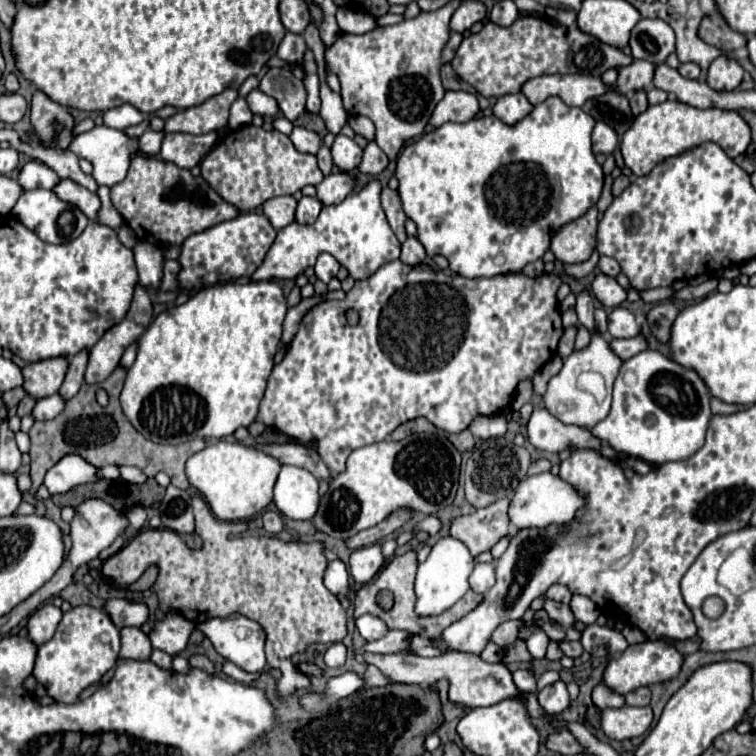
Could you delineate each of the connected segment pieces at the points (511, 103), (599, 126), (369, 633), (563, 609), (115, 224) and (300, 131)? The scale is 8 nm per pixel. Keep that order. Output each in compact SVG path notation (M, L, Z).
M519 92L519 94L505 94L501 98L497 98L495 106L493 106L493 114L503 120L505 124L515 124L521 118L525 118L529 112L533 110L533 106L529 104L529 100Z
M597 122L593 128L593 152L595 154L611 154L617 148L619 140L611 126L605 122Z
M363 614L363 616L355 618L355 626L361 632L361 636L365 640L369 640L369 642L379 640L379 638L383 638L387 634L387 626L379 618L373 618L371 614Z
M545 598L543 610L547 612L549 620L553 620L553 622L561 624L563 628L571 628L571 626L573 626L573 622L575 622L575 618L573 618L573 614L571 614L571 610L569 610L569 606L567 606L567 604L561 604L561 602L555 602L555 600Z
M99 186L97 196L101 198L101 208L99 208L99 214L97 214L97 222L103 224L103 226L109 226L113 230L119 230L125 222L123 222L121 214L117 212L117 208L111 204L109 188L107 186Z
M295 126L293 134L289 138L297 146L297 150L307 152L307 154L317 154L319 148L323 146L323 138L317 132L311 132L311 130L301 128L301 126Z

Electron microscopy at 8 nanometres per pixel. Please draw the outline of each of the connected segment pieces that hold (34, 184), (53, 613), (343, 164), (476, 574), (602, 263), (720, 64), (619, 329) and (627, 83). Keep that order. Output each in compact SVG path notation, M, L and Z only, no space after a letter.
M31 160L17 174L17 182L23 190L35 190L35 188L51 190L59 182L59 176L49 166Z
M53 604L41 606L35 614L29 616L29 622L27 622L29 640L35 646L45 644L55 634L55 628L57 628L59 620L61 620L61 610L59 608L55 608Z
M337 134L333 148L331 148L331 154L333 154L335 166L341 168L341 172L351 172L353 168L359 166L363 150L357 146L357 142L353 138Z
M477 564L471 578L469 578L469 584L479 594L487 592L495 584L495 568L493 568L493 564Z
M601 256L601 260L599 260L599 268L601 268L603 274L613 276L613 278L621 274L621 266L619 266L619 262L617 262L615 258L609 258L609 256Z
M717 56L707 74L707 84L713 90L735 90L741 84L743 78L743 68L729 56Z
M613 308L609 312L609 334L613 338L633 338L641 334L641 326L627 308Z
M635 60L629 66L619 68L619 78L617 78L617 84L615 84L615 92L629 96L629 94L639 92L643 88L645 90L651 88L653 86L653 82L651 82L653 70L655 70L655 64L645 62L645 60Z

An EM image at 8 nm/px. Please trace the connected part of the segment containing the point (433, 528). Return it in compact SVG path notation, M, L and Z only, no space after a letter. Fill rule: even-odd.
M427 516L425 520L415 524L415 532L427 532L427 534L435 534L441 528L441 522L435 516Z

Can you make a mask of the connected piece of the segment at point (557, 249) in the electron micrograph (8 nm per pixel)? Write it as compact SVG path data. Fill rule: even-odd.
M591 208L585 216L565 224L561 230L553 232L551 252L563 264L581 264L597 248L597 208Z

